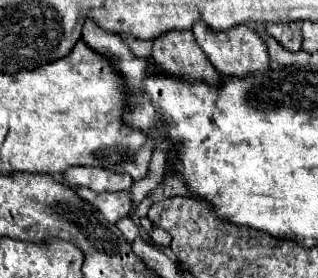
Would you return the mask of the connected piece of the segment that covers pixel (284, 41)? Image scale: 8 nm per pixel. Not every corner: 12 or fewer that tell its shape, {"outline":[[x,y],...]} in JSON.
{"outline":[[300,22],[268,24],[266,32],[290,52],[302,48]]}

